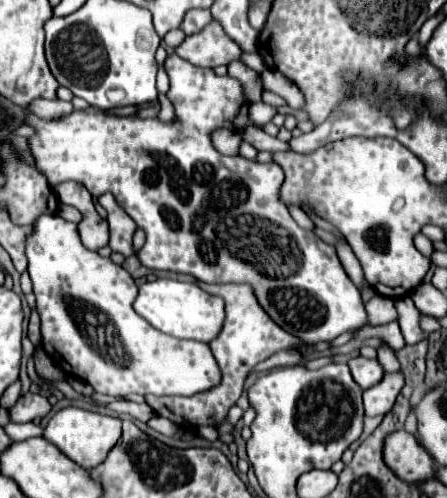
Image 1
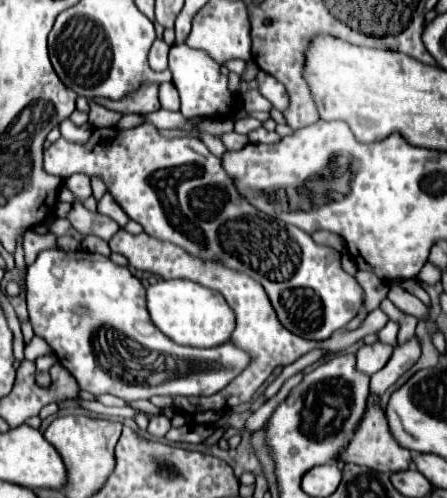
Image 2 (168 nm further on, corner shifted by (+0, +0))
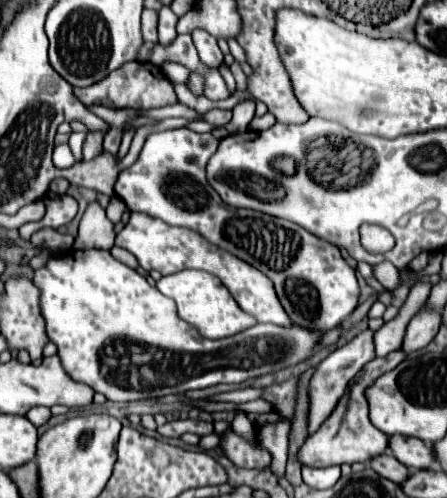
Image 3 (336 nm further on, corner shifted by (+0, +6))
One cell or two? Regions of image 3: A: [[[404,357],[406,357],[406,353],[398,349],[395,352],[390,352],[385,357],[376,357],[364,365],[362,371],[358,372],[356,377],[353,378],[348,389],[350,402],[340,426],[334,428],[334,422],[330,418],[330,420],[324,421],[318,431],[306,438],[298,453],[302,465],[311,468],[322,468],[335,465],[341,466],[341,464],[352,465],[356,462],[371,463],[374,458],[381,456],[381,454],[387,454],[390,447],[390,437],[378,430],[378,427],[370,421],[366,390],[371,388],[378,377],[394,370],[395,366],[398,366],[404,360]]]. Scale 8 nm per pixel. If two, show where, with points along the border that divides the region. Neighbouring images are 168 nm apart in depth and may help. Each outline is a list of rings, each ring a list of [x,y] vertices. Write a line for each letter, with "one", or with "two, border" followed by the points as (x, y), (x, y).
A: one

